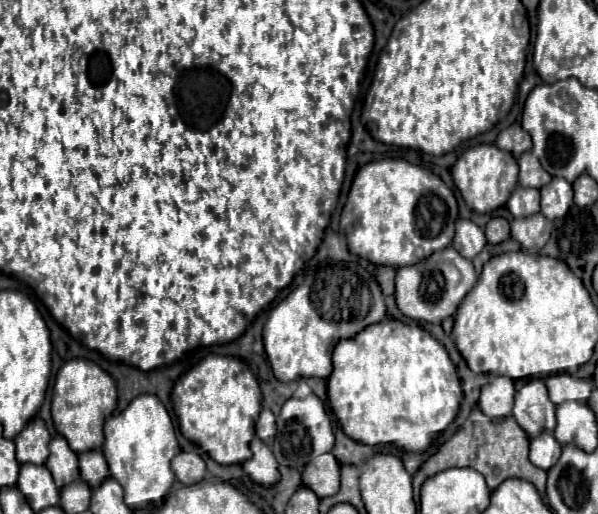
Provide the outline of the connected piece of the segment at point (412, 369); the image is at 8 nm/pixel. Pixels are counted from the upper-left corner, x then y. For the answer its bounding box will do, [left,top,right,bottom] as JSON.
[328,318,462,452]

